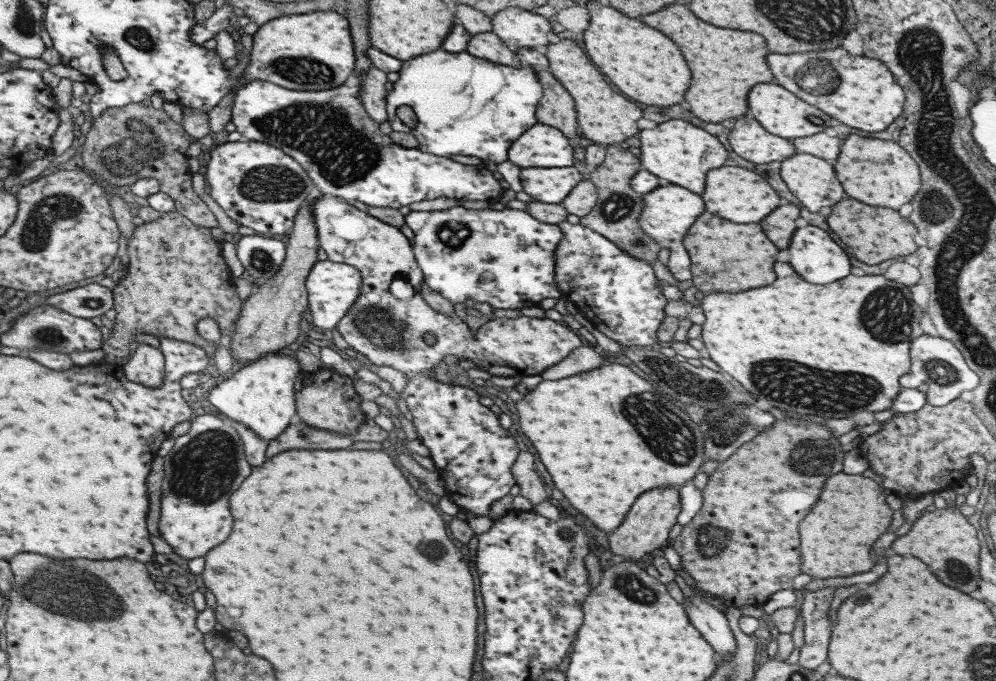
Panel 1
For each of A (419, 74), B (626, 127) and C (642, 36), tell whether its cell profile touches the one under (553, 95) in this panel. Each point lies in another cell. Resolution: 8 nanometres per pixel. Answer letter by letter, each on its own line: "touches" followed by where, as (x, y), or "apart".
A: touches (540, 95)
B: touches (568, 93)
C: apart

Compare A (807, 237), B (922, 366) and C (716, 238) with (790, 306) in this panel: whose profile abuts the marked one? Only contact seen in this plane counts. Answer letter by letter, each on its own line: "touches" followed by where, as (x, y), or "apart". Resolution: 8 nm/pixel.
A: touches (813, 283)
B: touches (909, 358)
C: touches (750, 288)

